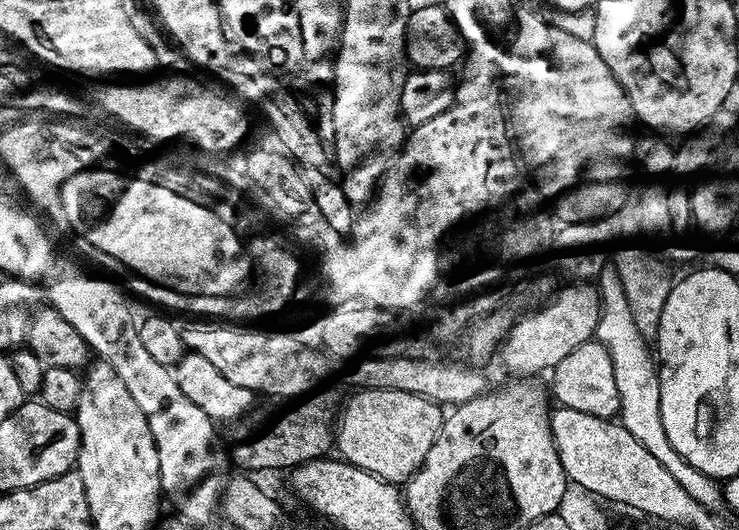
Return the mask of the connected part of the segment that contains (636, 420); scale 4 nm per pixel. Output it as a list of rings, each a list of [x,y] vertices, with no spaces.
[[[605,263],[603,270],[596,278],[596,283],[599,284],[597,287],[600,294],[601,312],[595,339],[597,343],[603,345],[614,362],[614,382],[618,382],[618,398],[620,399],[619,423],[623,424],[626,430],[630,430],[630,434],[634,434],[634,438],[638,438],[638,442],[642,442],[642,446],[646,446],[646,450],[650,450],[650,454],[654,454],[654,458],[658,458],[658,462],[662,462],[662,466],[666,466],[666,470],[670,470],[670,474],[674,474],[678,486],[682,486],[682,490],[686,490],[686,494],[690,494],[690,498],[694,498],[694,502],[698,502],[703,508],[709,510],[718,509],[717,507],[721,507],[722,504],[721,485],[712,477],[702,474],[694,466],[690,466],[690,462],[686,462],[682,458],[682,454],[678,454],[678,450],[674,450],[674,446],[670,446],[670,438],[666,438],[666,430],[662,426],[658,364],[650,351],[649,341],[643,337],[636,326],[632,306],[624,292],[624,286],[622,286],[615,263]]]

